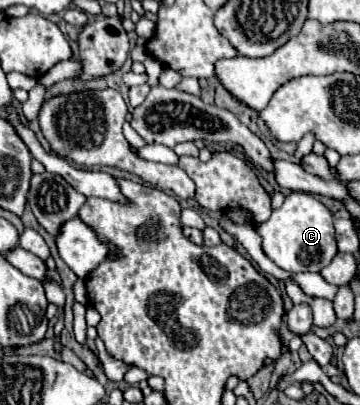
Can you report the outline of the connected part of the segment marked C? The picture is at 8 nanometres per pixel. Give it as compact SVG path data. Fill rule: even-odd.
M291 192L283 206L271 212L271 218L257 228L263 238L263 252L287 272L321 272L337 254L335 228L331 212L307 192Z

